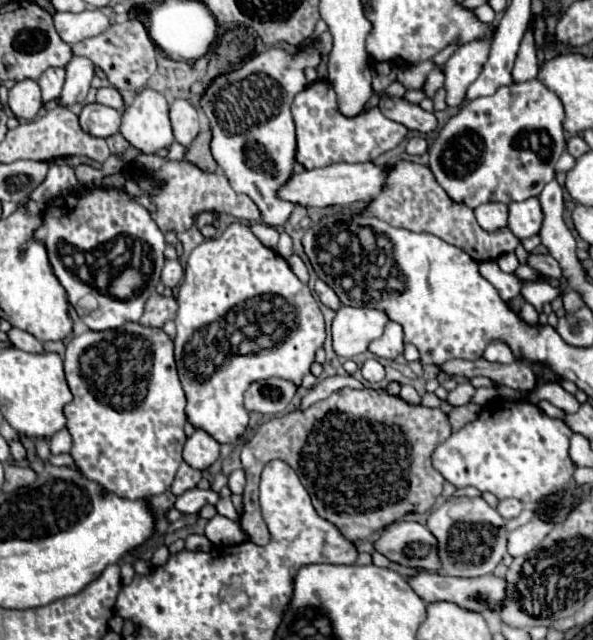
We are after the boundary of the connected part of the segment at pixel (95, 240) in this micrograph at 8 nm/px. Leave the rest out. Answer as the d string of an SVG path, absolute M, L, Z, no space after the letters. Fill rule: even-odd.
M95 188L79 196L69 194L63 198L55 198L45 208L43 226L35 232L35 236L45 242L53 272L59 278L61 286L67 290L69 302L73 304L79 318L87 324L89 330L113 330L127 322L137 322L141 318L147 298L155 292L161 280L159 276L165 264L163 250L167 244L163 232L157 228L149 212L141 204L133 202L131 194ZM85 296L91 296L91 310L79 304Z

